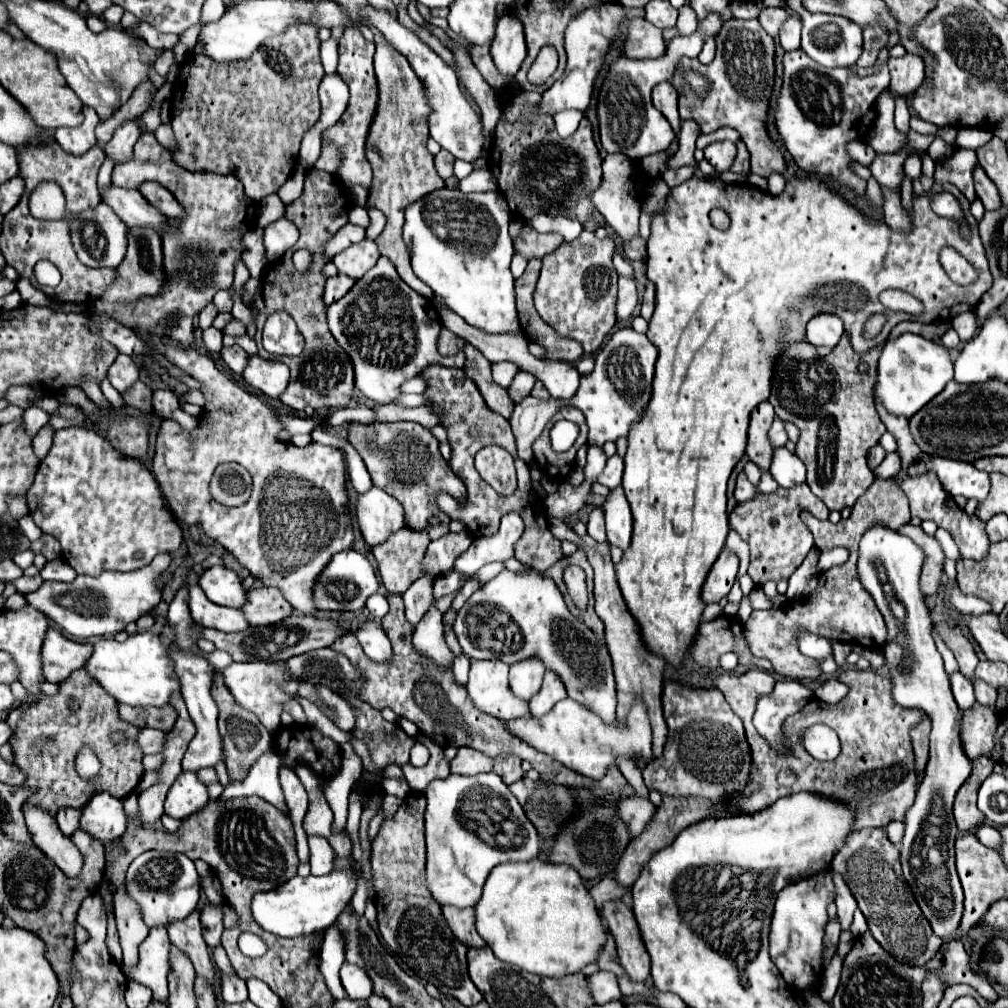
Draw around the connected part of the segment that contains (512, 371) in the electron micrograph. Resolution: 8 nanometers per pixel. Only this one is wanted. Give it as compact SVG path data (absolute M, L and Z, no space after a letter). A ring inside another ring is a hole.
M500 361L500 363L492 365L492 377L500 387L510 387L510 383L518 371L522 371L522 369L518 365L514 365L512 361Z

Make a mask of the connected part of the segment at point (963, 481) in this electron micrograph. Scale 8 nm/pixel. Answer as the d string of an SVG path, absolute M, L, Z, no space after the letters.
M932 457L912 465L910 475L922 473L926 469L934 469L944 489L954 497L964 495L966 499L976 499L978 503L982 503L988 497L990 475L986 471L974 469L974 465L966 465L964 461L946 461L942 457Z

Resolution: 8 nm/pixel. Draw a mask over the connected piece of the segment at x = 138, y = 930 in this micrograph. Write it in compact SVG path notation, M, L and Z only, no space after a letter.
M114 893L114 915L120 935L120 945L124 951L124 965L132 967L138 963L138 945L146 939L148 929L142 921L142 915L138 913L138 907L134 901L130 901L128 895Z

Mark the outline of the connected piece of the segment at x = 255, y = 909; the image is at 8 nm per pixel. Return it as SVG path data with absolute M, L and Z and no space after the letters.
M332 871L322 877L292 877L272 891L260 891L252 897L252 917L268 933L278 937L302 937L328 929L340 911L350 903L356 891L354 871Z

